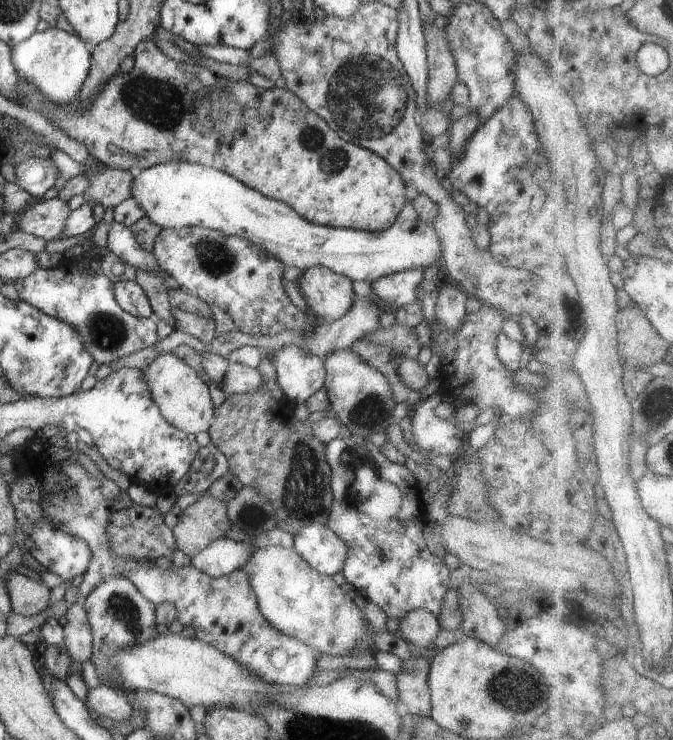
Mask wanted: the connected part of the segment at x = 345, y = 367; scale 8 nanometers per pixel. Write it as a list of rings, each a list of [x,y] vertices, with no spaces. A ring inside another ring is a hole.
[[[350,347],[330,352],[325,358],[325,367],[326,380],[323,387],[330,400],[330,410],[350,430],[350,434],[357,438],[367,437],[375,431],[382,432],[384,426],[394,423],[391,412],[397,404],[395,388],[382,372],[356,358]]]

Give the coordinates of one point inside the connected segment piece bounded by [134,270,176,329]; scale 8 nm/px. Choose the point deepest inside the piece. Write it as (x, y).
(154, 285)

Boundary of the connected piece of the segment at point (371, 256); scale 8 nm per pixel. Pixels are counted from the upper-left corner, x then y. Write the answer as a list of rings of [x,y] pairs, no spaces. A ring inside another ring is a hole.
[[[164,162],[164,164],[157,164],[139,173],[134,173],[131,192],[132,197],[136,199],[146,216],[163,229],[202,227],[217,230],[226,236],[242,238],[254,246],[260,246],[287,267],[300,268],[303,271],[313,266],[323,266],[350,280],[360,280],[360,282],[364,280],[364,282],[373,283],[383,276],[406,272],[410,268],[426,270],[434,263],[441,262],[440,236],[434,230],[433,224],[426,224],[421,218],[418,218],[412,206],[414,192],[408,195],[406,206],[398,214],[394,224],[382,232],[336,228],[308,222],[291,206],[278,202],[278,200],[270,200],[270,197],[256,192],[253,188],[236,180],[234,176],[201,164],[190,164],[190,162]]]

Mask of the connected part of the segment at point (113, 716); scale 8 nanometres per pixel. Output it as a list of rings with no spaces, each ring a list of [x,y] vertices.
[[[99,684],[95,688],[88,688],[84,704],[90,712],[94,711],[97,716],[109,718],[116,723],[130,720],[134,715],[134,706],[108,685]]]

